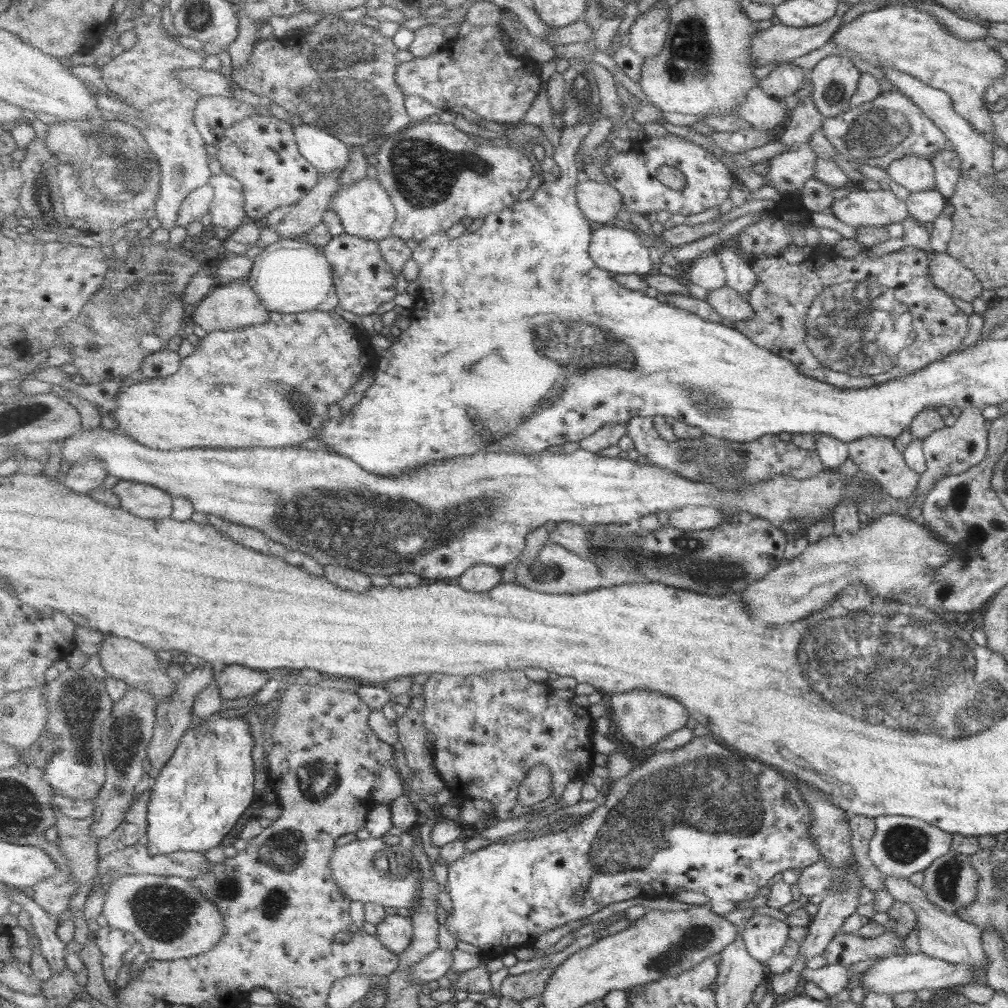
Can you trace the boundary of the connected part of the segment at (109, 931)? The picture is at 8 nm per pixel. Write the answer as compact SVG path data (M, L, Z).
M110 925L98 930L97 945L99 945L103 954L101 963L103 963L103 969L105 969L104 976L107 982L114 984L114 981L117 980L119 970L123 966L123 958L125 958L123 955L127 954L137 942L135 936Z

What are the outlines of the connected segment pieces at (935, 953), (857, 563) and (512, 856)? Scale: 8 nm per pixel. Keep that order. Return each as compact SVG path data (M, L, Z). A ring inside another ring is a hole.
M884 877L884 888L895 901L904 902L909 905L916 916L918 953L925 954L931 958L957 965L973 965L977 976L975 983L983 985L984 974L979 968L984 953L981 947L981 931L971 922L965 922L963 918L941 910L936 904L931 904L920 887L913 886L906 878Z
M881 516L875 520L868 520L861 528L845 534L827 536L820 538L817 542L807 543L803 551L792 560L786 563L780 562L777 567L769 570L757 581L743 590L739 590L735 596L741 596L741 600L749 606L749 614L753 614L753 620L759 626L765 624L787 624L801 620L809 616L812 612L817 612L835 601L845 585L855 585L863 583L869 594L878 597L887 597L887 595L899 595L905 589L913 589L921 592L929 583L931 583L932 574L928 571L934 566L940 566L942 562L950 559L952 548L943 541L936 539L929 534L918 522L909 520L908 516Z
M709 735L701 737L693 737L691 741L680 748L673 751L655 752L649 759L641 765L635 767L631 774L617 781L611 782L609 785L609 793L601 795L595 804L583 808L581 815L582 824L578 826L570 826L568 830L556 831L535 838L523 838L521 840L500 840L498 843L492 843L485 847L481 847L476 851L467 851L466 855L459 860L450 864L447 876L447 890L452 900L452 913L447 916L445 924L446 928L457 940L468 943L479 949L480 964L474 969L461 972L456 982L456 987L467 993L486 993L492 990L491 976L487 972L487 962L493 958L502 958L507 954L512 954L513 950L532 947L536 939L546 932L555 930L560 926L565 926L567 922L573 920L581 920L587 918L599 910L603 910L605 906L613 904L613 902L621 902L621 900L629 900L629 898L647 897L654 899L656 897L667 897L678 888L700 892L709 898L707 907L711 911L715 911L719 915L723 915L735 910L737 902L751 900L755 896L759 896L759 889L766 885L777 872L783 872L789 868L802 869L820 859L818 848L814 840L808 833L810 825L810 812L805 801L800 797L796 788L793 786L790 778L777 771L771 766L767 766L757 759L749 758L741 752L731 752L725 750L723 746L715 744L713 740L709 740ZM580 886L586 886L588 891L584 901L571 902L571 897L576 894L576 890Z

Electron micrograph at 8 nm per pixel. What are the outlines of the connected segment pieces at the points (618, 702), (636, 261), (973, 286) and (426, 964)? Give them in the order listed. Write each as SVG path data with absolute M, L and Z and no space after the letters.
M635 690L625 694L615 693L609 697L610 716L619 732L622 733L627 743L637 748L653 746L660 740L667 738L673 732L681 730L689 722L687 707L674 698L669 698L653 690Z
M604 225L592 234L590 254L597 267L617 274L652 274L649 248L634 231Z
M946 253L934 255L927 265L932 285L950 297L971 303L981 294L983 288L973 272Z
M441 948L435 950L429 957L417 963L415 967L409 969L409 974L413 976L413 982L419 986L426 985L433 980L445 977L453 966L453 954Z

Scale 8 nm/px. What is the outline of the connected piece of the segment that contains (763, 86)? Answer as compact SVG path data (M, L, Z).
M791 62L778 63L772 71L758 82L758 87L775 100L794 94L803 86L806 73Z

